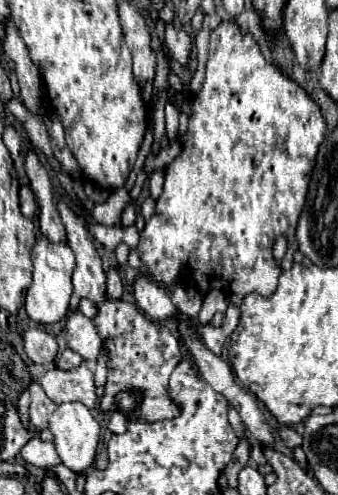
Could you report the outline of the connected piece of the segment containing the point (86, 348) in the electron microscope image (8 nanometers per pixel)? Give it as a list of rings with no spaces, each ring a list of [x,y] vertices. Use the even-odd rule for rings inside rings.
[[[80,311],[70,313],[66,321],[66,343],[88,363],[96,361],[102,351],[102,339],[98,337],[92,319],[84,317]]]

